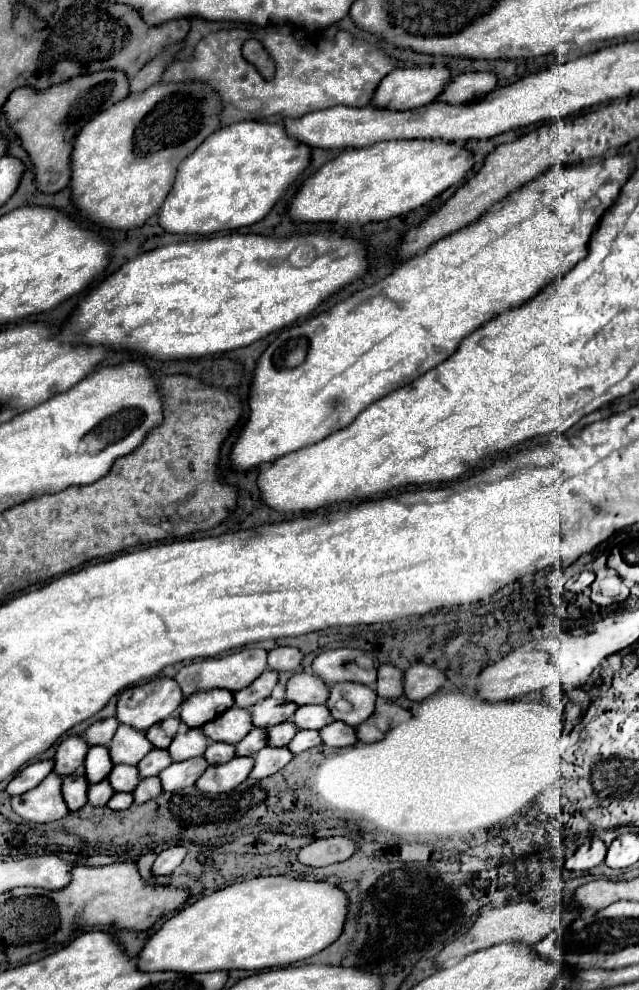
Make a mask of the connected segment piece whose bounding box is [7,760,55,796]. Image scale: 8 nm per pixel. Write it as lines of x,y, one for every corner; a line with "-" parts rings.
41,760
41,762
35,762
35,764
31,764
31,766
25,766
25,768
9,782
7,792
9,792
11,796
17,796
17,794
23,794
23,792
35,788
37,784
43,782
43,778
45,778
47,774
53,772
53,766
55,766
53,760

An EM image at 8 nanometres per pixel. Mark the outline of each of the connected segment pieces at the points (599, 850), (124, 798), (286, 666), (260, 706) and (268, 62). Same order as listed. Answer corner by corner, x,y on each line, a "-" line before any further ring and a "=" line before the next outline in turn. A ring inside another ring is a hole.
589,838
585,840
571,858
567,858
567,868
569,870
589,870
589,868
595,868
603,862
607,854
607,846
603,844
603,840
599,838
=
115,792
113,798
107,802
107,806
113,808
113,810
127,810
131,804
133,804
131,792
=
279,646
269,652
269,668
283,672
283,670
297,670
303,660
303,654
299,648
=
271,696
249,708
253,716
253,724
259,728
271,728
275,724
281,724
289,720
295,710
297,710
297,704
287,700
275,700
=
251,38
243,44
243,58
247,62
251,62
265,78
271,78
275,74
275,62
273,62
273,58
269,56
269,52
265,50
265,46
259,40

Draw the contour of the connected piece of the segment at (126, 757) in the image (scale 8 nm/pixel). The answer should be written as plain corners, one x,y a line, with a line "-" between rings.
127,724
117,728
117,734
111,740
109,752
115,764
139,764
139,760
153,750
153,744
145,738
143,730
135,730

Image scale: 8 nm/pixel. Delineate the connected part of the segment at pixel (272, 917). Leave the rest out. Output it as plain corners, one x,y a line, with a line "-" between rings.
257,876
203,896
195,904
185,906
181,912
169,918
141,950
137,958
139,970
177,970
195,974
235,968
265,970
275,966
289,966
331,946
343,934
347,912
349,896
345,894
345,890
331,882
315,882
305,878
297,880
291,876

